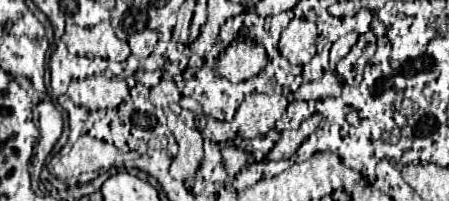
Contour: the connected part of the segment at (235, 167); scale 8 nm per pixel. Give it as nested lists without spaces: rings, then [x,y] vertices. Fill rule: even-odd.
[[[224,145],[221,148],[221,153],[227,175],[231,178],[234,178],[240,172],[244,164],[247,166],[254,162],[253,157],[248,152],[235,146]]]

